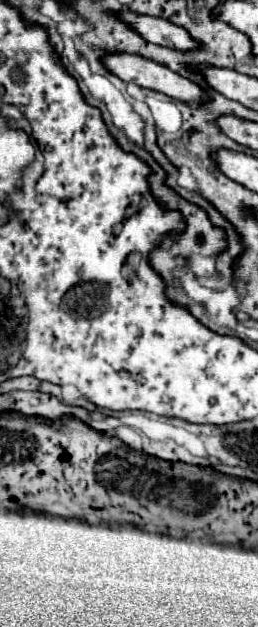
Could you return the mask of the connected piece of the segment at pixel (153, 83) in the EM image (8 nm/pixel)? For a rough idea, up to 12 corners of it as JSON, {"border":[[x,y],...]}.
{"border":[[106,53],[100,63],[138,87],[178,101],[208,97],[196,83],[140,55]]}

